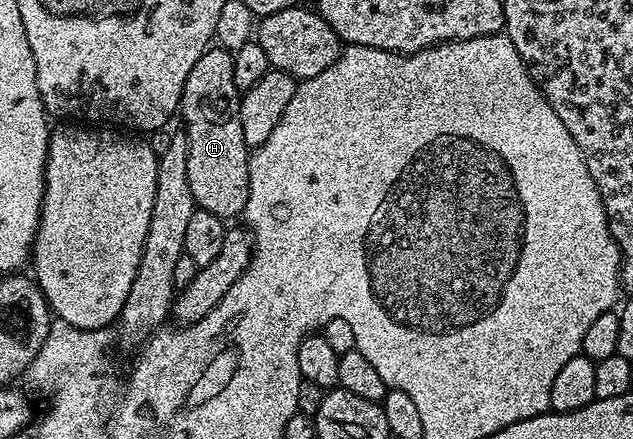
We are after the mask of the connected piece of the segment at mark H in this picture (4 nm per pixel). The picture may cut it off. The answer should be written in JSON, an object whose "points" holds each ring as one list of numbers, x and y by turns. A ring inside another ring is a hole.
{"points":[[209,48,193,64,189,76,185,80,183,95,179,101,178,113,183,114,183,124,189,148,189,189,193,192,196,207,205,212,213,212,213,216,230,220,244,213,249,200,249,147,245,140,245,132,241,132,239,119,239,103,241,91,233,80,233,54,229,49,215,50],[211,102,224,102,227,107,218,110]]}

